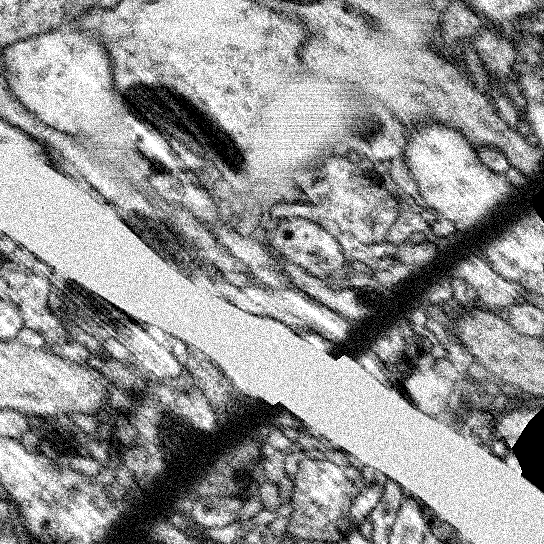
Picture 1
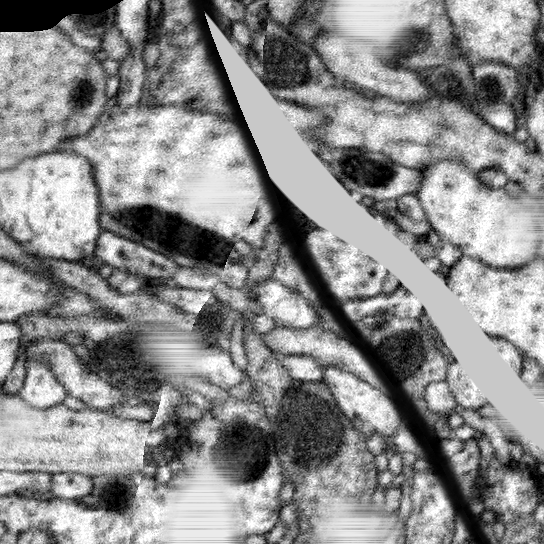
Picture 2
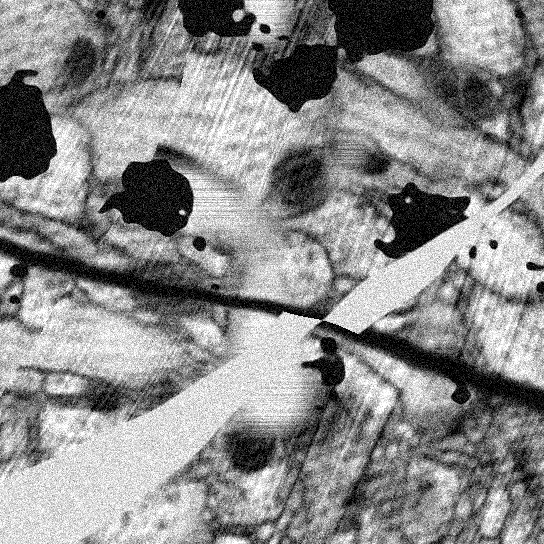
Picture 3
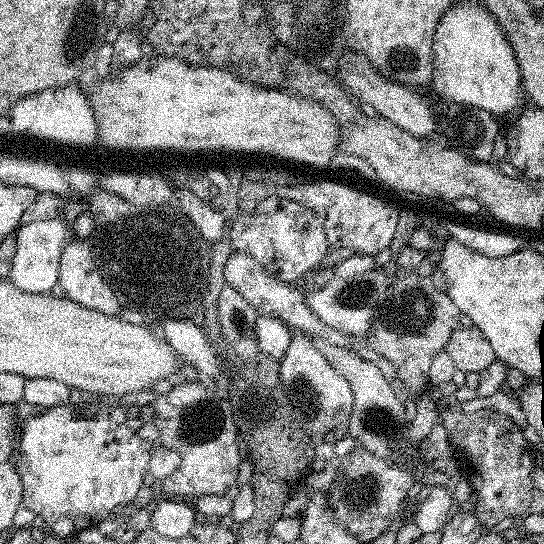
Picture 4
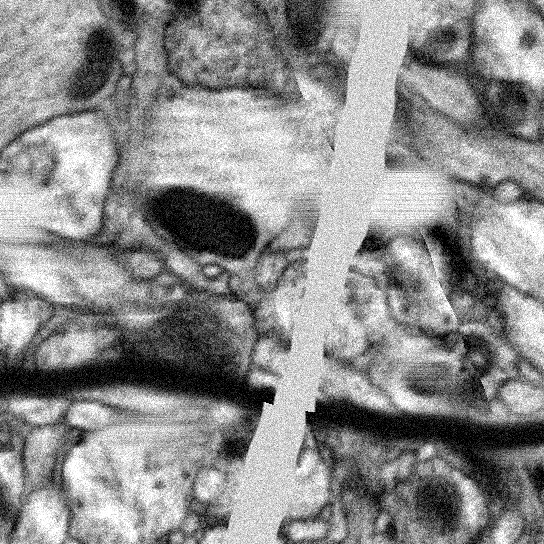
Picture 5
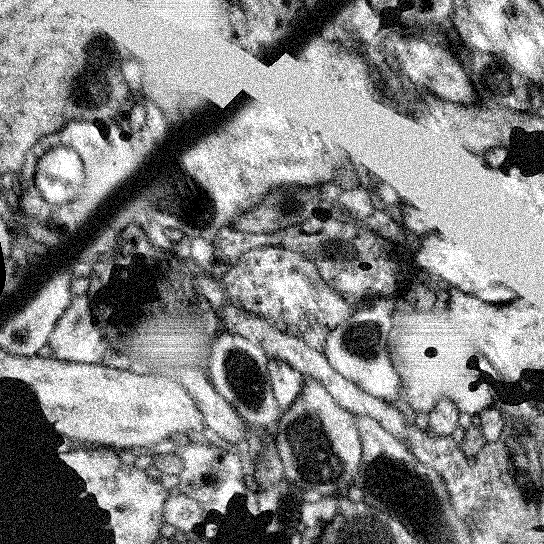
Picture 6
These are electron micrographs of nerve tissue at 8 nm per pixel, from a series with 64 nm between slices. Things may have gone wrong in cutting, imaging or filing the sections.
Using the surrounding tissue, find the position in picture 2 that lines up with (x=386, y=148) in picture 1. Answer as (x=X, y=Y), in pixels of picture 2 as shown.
(x=395, y=188)

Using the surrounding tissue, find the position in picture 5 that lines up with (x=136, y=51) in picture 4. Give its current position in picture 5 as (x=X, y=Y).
(x=156, y=80)

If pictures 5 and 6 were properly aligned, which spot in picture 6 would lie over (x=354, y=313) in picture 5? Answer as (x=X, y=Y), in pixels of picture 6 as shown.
(x=287, y=284)

